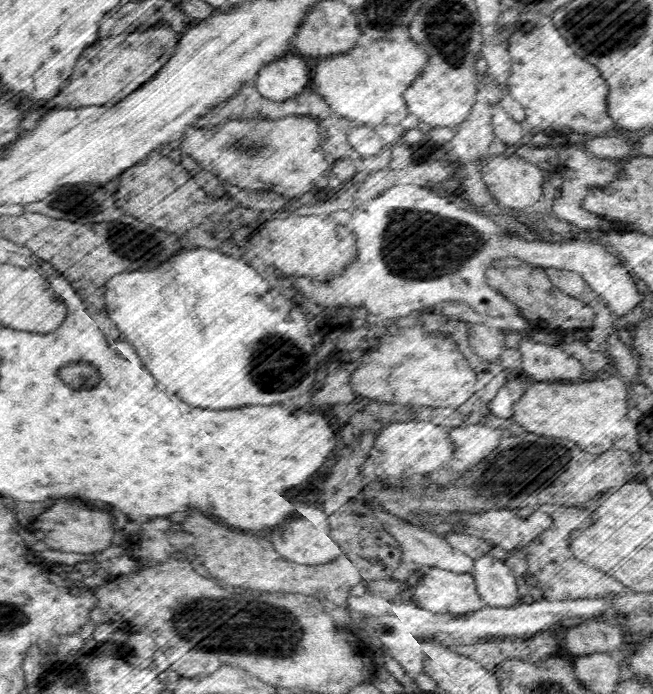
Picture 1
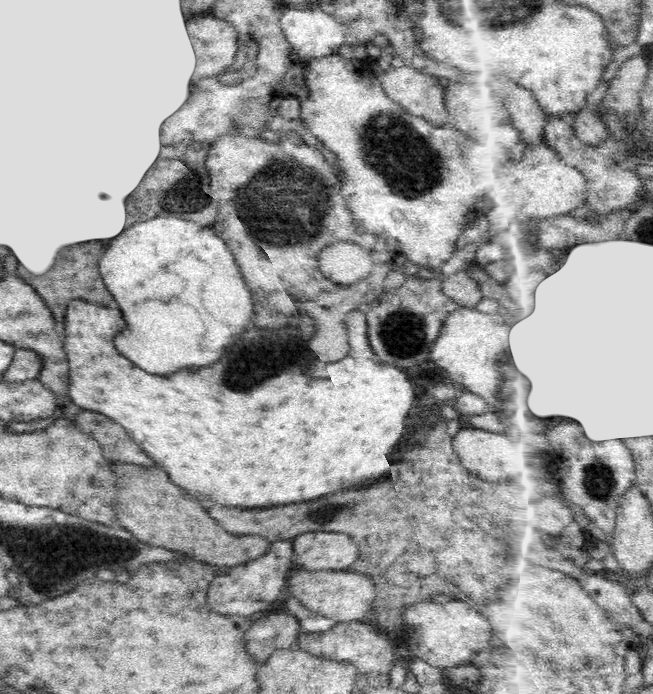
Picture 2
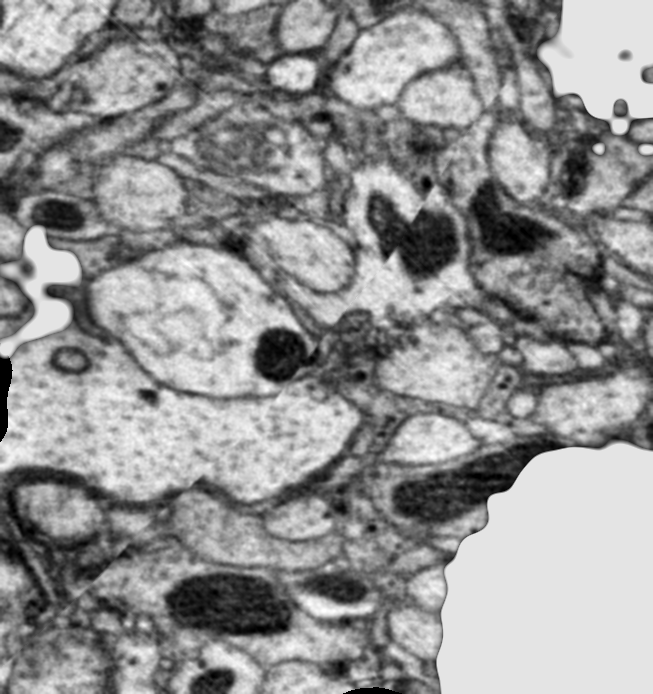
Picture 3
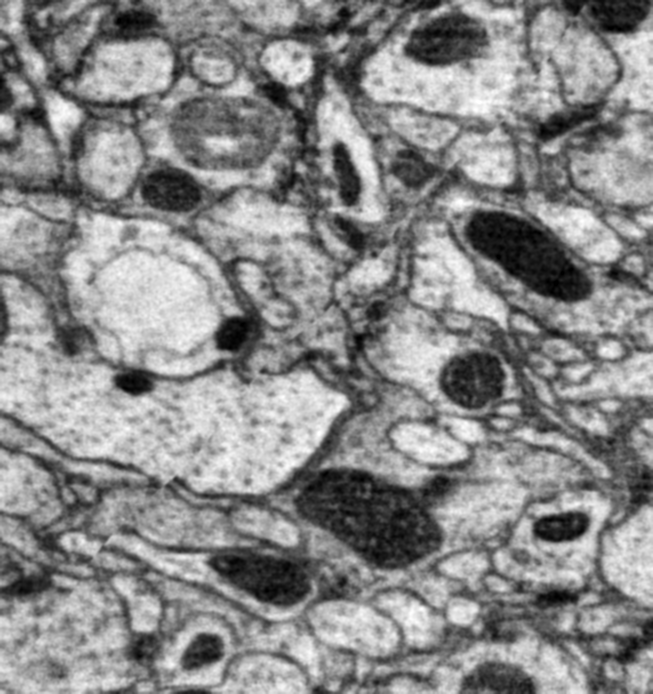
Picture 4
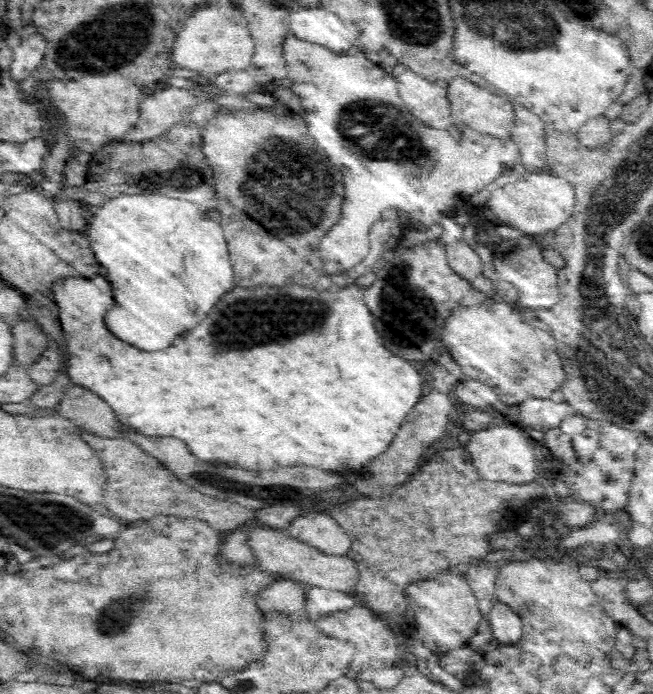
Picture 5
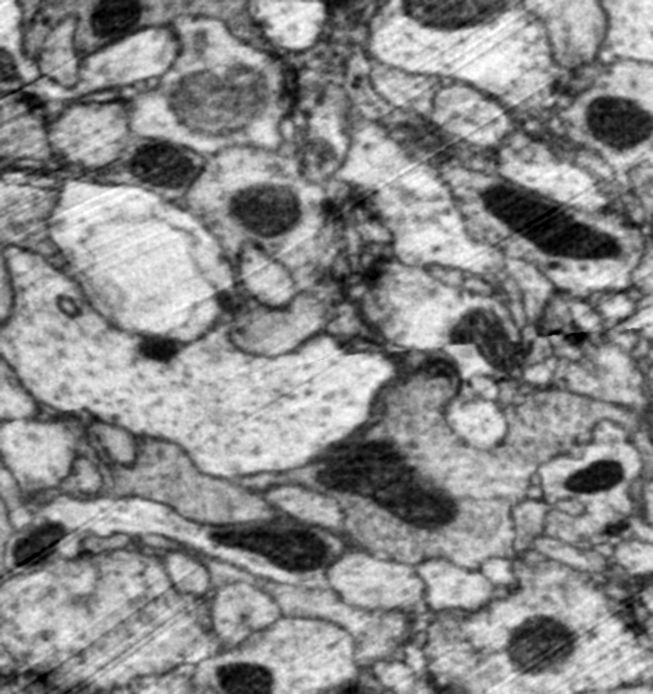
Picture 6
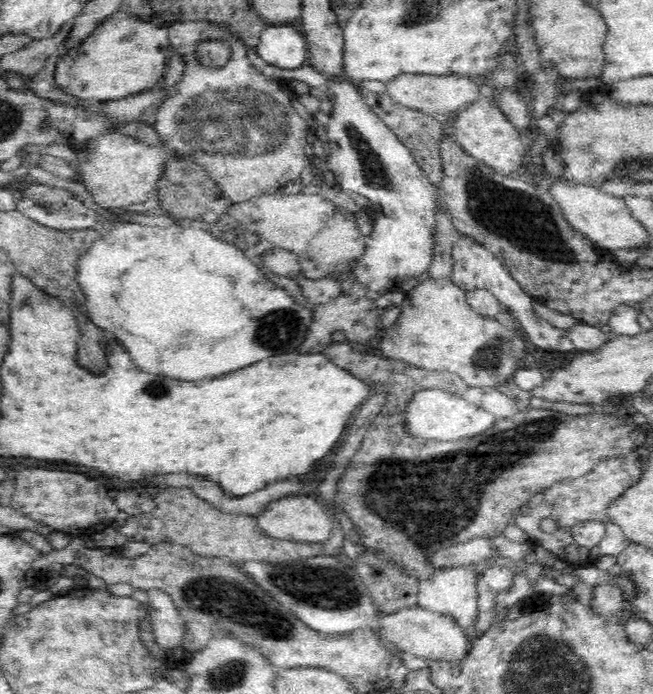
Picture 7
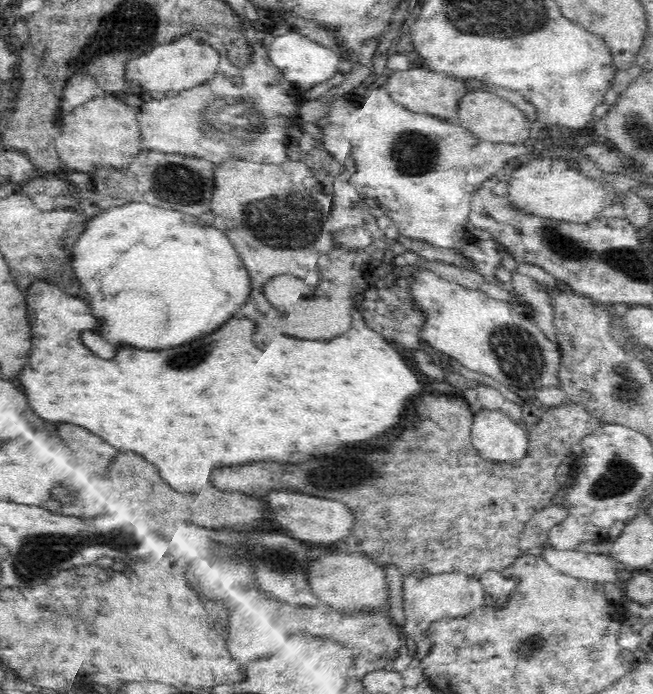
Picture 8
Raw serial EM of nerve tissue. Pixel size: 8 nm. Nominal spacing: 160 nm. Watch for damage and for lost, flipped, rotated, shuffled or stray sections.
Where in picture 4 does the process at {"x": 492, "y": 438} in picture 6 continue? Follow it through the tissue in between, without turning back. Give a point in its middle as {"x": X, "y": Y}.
{"x": 426, "y": 442}

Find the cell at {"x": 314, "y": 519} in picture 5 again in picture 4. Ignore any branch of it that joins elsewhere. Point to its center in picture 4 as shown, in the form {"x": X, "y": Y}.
{"x": 271, "y": 527}

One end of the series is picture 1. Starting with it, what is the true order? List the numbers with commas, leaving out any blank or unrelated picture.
1, 3, 7, 4, 6, 8, 2, 5

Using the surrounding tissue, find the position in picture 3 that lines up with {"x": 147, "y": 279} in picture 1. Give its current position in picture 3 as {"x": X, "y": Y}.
{"x": 142, "y": 292}

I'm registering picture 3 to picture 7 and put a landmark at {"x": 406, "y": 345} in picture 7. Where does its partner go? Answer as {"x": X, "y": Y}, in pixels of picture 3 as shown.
{"x": 404, "y": 371}

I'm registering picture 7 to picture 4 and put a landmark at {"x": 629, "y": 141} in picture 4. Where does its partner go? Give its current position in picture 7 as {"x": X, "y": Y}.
{"x": 628, "y": 94}

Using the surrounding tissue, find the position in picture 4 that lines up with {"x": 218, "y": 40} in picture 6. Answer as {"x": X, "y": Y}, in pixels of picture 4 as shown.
{"x": 228, "y": 66}

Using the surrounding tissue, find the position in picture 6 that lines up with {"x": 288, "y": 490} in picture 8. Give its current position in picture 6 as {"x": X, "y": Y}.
{"x": 291, "y": 485}

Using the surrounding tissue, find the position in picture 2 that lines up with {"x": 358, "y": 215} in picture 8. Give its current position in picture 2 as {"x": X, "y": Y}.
{"x": 358, "y": 241}

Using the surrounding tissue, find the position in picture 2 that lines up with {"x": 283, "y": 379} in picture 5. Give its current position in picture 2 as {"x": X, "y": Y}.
{"x": 305, "y": 403}

